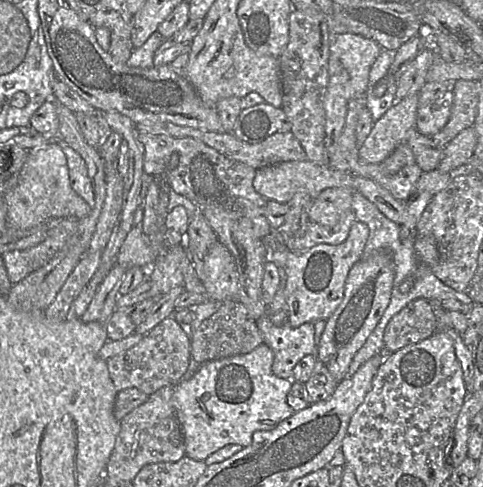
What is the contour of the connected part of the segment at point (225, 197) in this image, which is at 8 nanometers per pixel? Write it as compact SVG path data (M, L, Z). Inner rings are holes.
M139 131L137 140L143 149L143 169L148 176L163 178L167 187L177 194L186 196L199 206L216 209L238 222L241 229L248 229L261 239L274 234L265 216L270 202L253 187L257 170L219 153L214 148L191 137L174 138L163 134ZM178 156L176 167L169 168L172 157Z

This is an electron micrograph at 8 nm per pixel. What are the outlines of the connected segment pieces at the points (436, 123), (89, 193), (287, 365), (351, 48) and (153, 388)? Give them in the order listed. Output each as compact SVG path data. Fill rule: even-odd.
M447 91L428 105L419 106L415 131L426 136L433 136L440 132L450 118L452 103L453 94Z
M60 145L60 147L66 155L72 189L89 205L90 209L93 209L96 204L96 196L84 159L67 145Z
M267 315L255 320L263 344L273 352L272 373L282 379L292 379L295 365L305 356L315 354L317 339L315 325L305 323L298 327L277 326Z
M358 34L333 35L330 57L335 56L348 73L345 85L345 97L348 101L364 95L369 84L371 66L382 50L377 42Z
M172 317L146 333L132 348L106 360L110 378L118 392L136 388L149 396L165 386L176 385L186 373L190 362L191 339Z

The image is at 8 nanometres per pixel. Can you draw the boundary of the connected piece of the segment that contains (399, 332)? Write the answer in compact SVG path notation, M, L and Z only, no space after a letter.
M423 298L412 300L387 324L383 351L394 353L429 338L437 330L434 303Z

